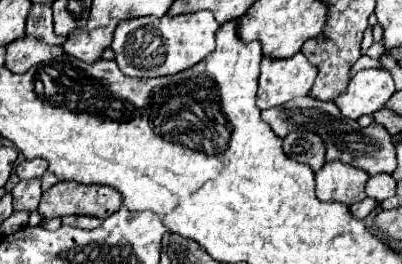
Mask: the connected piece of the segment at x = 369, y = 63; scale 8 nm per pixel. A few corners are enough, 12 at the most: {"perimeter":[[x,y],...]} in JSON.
{"perimeter":[[361,56],[350,71],[352,78],[358,71],[369,68],[385,69],[379,60]]}

